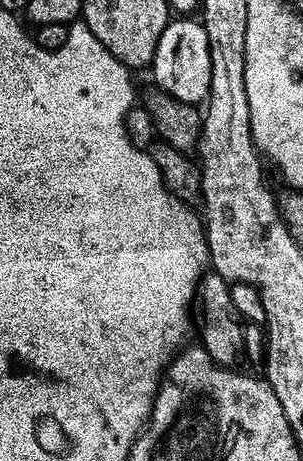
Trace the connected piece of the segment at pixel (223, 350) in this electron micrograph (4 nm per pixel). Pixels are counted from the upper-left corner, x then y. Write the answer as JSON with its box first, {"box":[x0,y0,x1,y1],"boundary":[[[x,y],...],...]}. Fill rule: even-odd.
{"box":[196,271,264,374],"boundary":[[[213,271],[202,274],[198,282],[196,294],[197,304],[202,304],[202,338],[200,344],[208,351],[215,365],[223,365],[225,369],[237,369],[239,373],[253,374],[254,369],[264,361],[264,337],[254,325],[249,325],[238,314],[238,305],[230,294],[231,282]]]}

